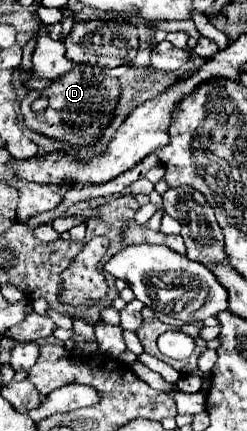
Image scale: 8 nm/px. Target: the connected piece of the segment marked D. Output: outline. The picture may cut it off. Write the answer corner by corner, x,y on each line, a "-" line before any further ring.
85,65
85,67
73,67
71,71
53,79
51,85
41,91
41,95
49,99
49,109
45,113
41,115
31,113
29,109
31,105
21,105
19,109
29,131
57,139
71,147
81,147
95,143
101,137
103,129
109,127
121,97
121,83
117,77
109,77
99,67

